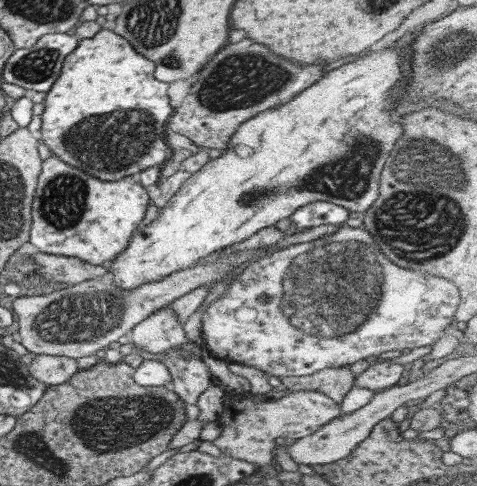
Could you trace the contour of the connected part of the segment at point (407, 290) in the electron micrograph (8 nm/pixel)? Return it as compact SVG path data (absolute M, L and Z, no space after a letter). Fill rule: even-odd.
M343 224L339 230L326 237L315 238L309 242L299 242L295 245L283 246L282 249L275 249L273 254L259 259L253 266L245 267L241 273L231 281L219 299L208 304L207 309L201 315L201 337L205 339L207 348L215 354L215 358L229 363L247 364L258 368L267 375L300 377L314 373L324 368L342 367L353 364L357 360L375 356L381 352L398 350L401 352L433 344L443 336L444 329L451 322L459 302L459 293L452 282L439 278L433 274L423 272L411 272L397 268L391 261L383 258L377 245L369 234L362 228L353 228Z

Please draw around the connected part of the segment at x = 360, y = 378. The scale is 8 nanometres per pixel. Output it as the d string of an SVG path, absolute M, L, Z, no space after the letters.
M382 360L372 363L360 374L354 377L354 386L367 390L379 390L393 386L401 376L406 366Z

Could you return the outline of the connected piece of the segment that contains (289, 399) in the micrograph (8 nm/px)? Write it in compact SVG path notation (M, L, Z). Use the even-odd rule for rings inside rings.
M290 391L287 395L270 401L250 392L238 396L229 393L225 396L223 408L216 418L216 422L221 427L221 432L216 439L211 441L211 444L219 448L223 455L250 462L254 466L263 466L269 464L274 458L274 452L277 448L275 438L286 438L288 441L292 441L309 436L309 434L315 432L320 426L327 424L339 414L340 409L337 407L336 402L317 391Z

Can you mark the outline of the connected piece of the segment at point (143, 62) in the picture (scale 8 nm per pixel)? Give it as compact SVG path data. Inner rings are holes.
M110 27L100 28L91 38L78 39L76 47L64 56L60 73L42 100L43 111L40 114L41 125L37 138L61 162L84 170L102 181L135 176L144 168L161 166L171 153L164 133L166 120L173 112L165 96L166 88L167 84L153 78L151 60L137 54Z

